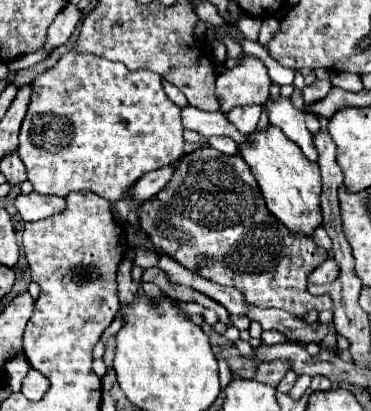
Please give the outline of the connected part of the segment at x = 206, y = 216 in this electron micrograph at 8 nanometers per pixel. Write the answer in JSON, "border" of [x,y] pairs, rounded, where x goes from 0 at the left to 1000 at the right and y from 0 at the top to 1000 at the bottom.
{"border":[[[571,358],[534,363],[491,392],[437,470],[415,489],[394,489],[377,504],[377,552],[399,582],[437,616],[469,625],[485,645],[518,664],[544,669],[582,693],[625,693],[652,708],[668,742],[690,747],[749,747],[798,771],[819,771],[830,757],[895,752],[884,718],[830,718],[830,669],[884,630],[884,611],[857,601],[841,582],[776,562],[739,523],[722,518],[701,455],[652,382],[615,382]]]}

